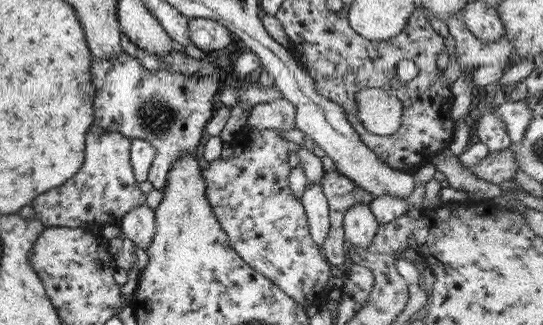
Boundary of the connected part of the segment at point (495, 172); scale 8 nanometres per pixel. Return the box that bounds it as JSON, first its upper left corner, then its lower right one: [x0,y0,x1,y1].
[468,145,518,184]

